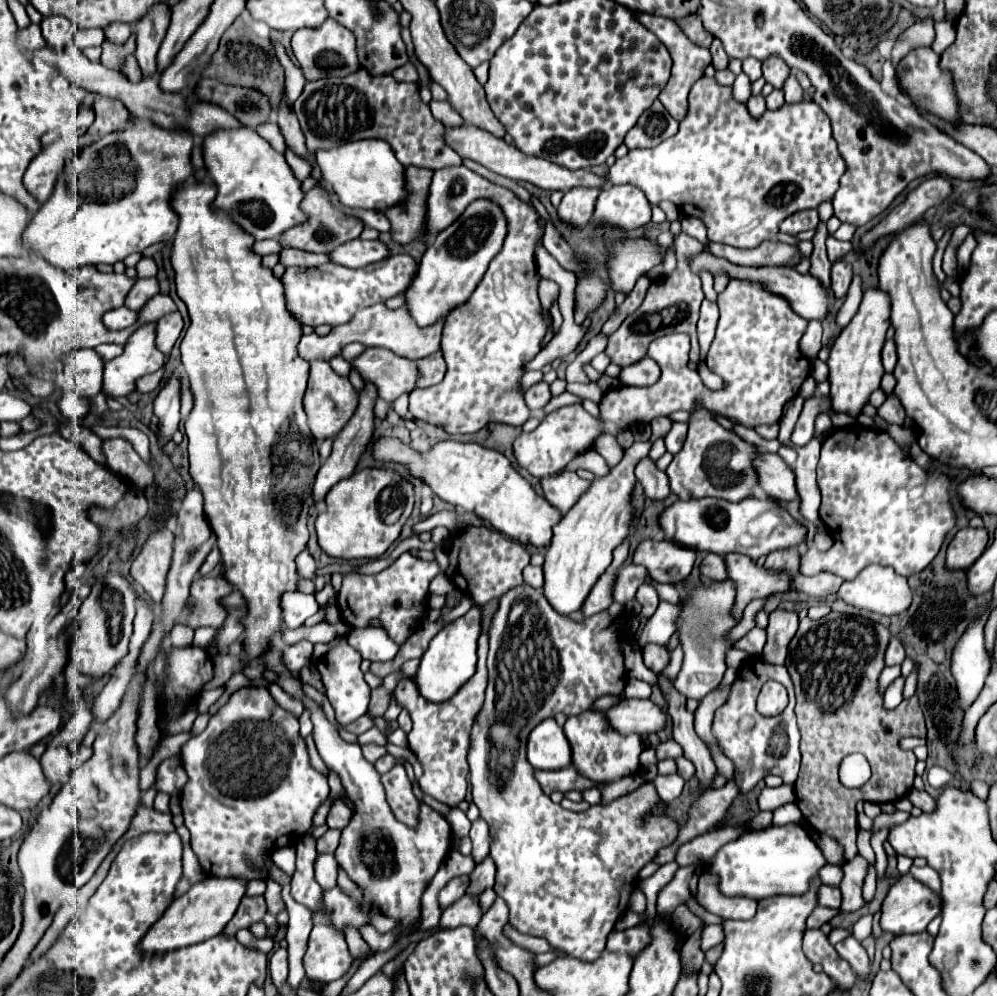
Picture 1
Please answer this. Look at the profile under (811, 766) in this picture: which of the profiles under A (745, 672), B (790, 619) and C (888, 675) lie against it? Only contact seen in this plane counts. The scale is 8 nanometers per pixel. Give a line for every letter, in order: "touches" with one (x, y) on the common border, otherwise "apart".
A: touches (796, 721)
B: touches (790, 641)
C: touches (877, 683)

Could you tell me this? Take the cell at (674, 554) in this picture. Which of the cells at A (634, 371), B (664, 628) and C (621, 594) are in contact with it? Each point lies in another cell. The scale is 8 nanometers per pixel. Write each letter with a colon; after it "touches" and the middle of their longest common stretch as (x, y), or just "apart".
A: apart
B: apart
C: touches (644, 566)

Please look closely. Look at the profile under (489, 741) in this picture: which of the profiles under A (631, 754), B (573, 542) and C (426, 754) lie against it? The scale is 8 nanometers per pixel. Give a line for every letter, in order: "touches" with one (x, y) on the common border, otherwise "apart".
A: touches (579, 713)
B: touches (551, 605)
C: touches (480, 709)

